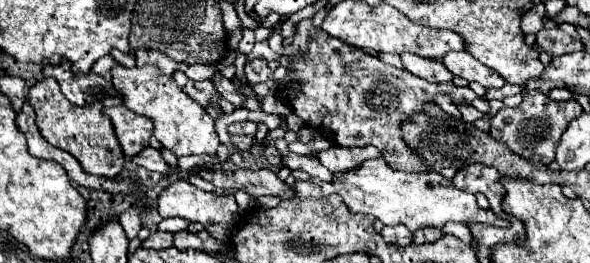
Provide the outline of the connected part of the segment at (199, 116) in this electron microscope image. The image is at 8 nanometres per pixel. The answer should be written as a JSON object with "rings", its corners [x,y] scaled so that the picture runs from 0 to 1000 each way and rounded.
{"rings":[[[195,247],[188,262],[188,316],[198,338],[198,354],[208,369],[208,399],[222,414],[225,430],[239,430],[253,445],[263,475],[263,521],[266,536],[290,567],[300,597],[310,589],[364,589],[371,559],[371,521],[364,498],[364,460],[351,437],[351,422],[327,384],[310,338],[297,316],[293,293],[276,285],[259,247],[242,255],[212,255]]]}

